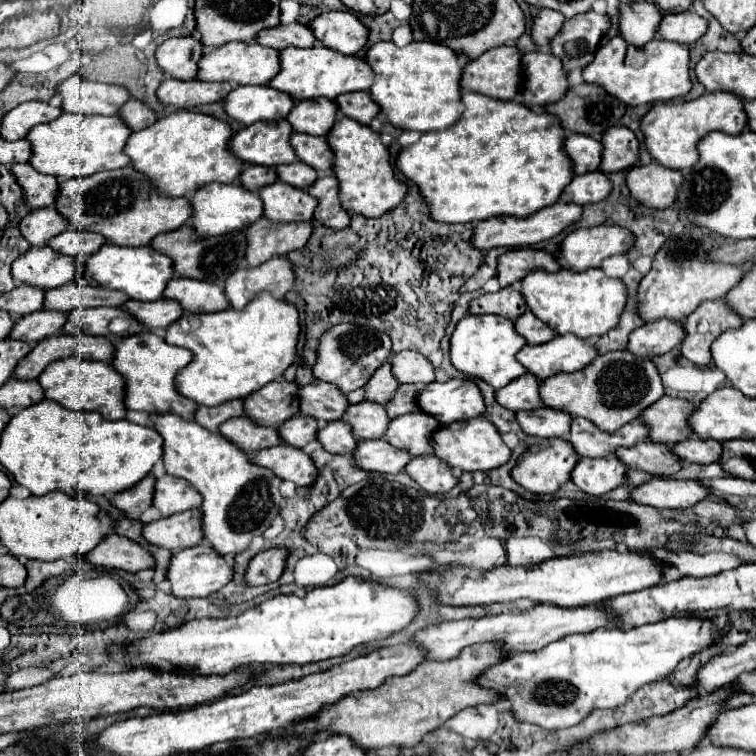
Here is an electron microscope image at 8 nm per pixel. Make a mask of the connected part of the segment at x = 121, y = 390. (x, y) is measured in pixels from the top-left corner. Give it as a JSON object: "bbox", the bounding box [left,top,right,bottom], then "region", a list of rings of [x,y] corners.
{"bbox":[38,357,126,421],"region":[[[78,357],[60,359],[50,363],[44,373],[38,377],[38,383],[44,387],[44,395],[48,399],[58,401],[60,405],[74,409],[74,411],[98,411],[104,419],[118,421],[126,417],[126,381],[110,363],[104,361],[88,361]]]}

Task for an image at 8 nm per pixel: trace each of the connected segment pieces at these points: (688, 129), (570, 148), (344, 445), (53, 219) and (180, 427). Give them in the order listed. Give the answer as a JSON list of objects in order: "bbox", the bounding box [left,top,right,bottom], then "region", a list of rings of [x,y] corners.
[{"bbox":[642,93,746,169],"region":[[[706,93],[694,101],[686,103],[656,103],[648,115],[642,119],[642,131],[646,135],[646,145],[650,155],[670,167],[670,169],[686,169],[698,163],[698,143],[710,131],[724,131],[728,135],[740,135],[746,121],[744,101],[734,93]]]},{"bbox":[564,135,604,173],"region":[[[570,135],[564,141],[564,149],[568,157],[574,161],[576,173],[596,171],[600,167],[602,153],[604,153],[602,141],[586,137],[586,135]]]},{"bbox":[318,421,358,455],"region":[[[332,421],[324,429],[318,431],[318,441],[330,453],[350,455],[358,447],[358,439],[352,433],[352,427],[346,421]]]},{"bbox":[20,207,70,247],"region":[[[54,207],[32,209],[20,223],[20,231],[24,239],[32,243],[32,247],[44,247],[52,237],[66,231],[70,225],[66,217],[58,215]]]},{"bbox":[156,415,282,553],"region":[[[156,415],[156,431],[164,437],[164,467],[166,473],[190,481],[194,489],[204,497],[202,503],[202,529],[212,547],[222,553],[244,551],[256,535],[264,529],[280,511],[282,495],[278,479],[270,469],[254,465],[252,459],[232,441],[220,433],[212,433],[196,421],[186,421],[178,415]]]}]

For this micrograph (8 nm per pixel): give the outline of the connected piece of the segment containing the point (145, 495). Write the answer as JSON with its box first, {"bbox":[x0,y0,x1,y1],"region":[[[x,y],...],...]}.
{"bbox":[110,475,156,519],"region":[[[148,475],[138,485],[130,487],[130,489],[126,489],[122,493],[116,493],[110,501],[118,509],[126,511],[128,517],[136,519],[136,517],[140,517],[152,505],[152,499],[154,499],[154,483],[156,483],[156,477],[154,475]]]}

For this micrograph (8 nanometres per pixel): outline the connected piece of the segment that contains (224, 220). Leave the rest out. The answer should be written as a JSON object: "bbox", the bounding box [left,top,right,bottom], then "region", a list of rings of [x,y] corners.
{"bbox":[190,183,264,237],"region":[[[210,183],[198,189],[198,193],[190,199],[194,207],[192,215],[192,227],[202,235],[202,237],[212,237],[212,235],[222,235],[230,233],[234,229],[242,229],[252,225],[264,215],[262,199],[256,191],[244,189],[240,183]]]}

